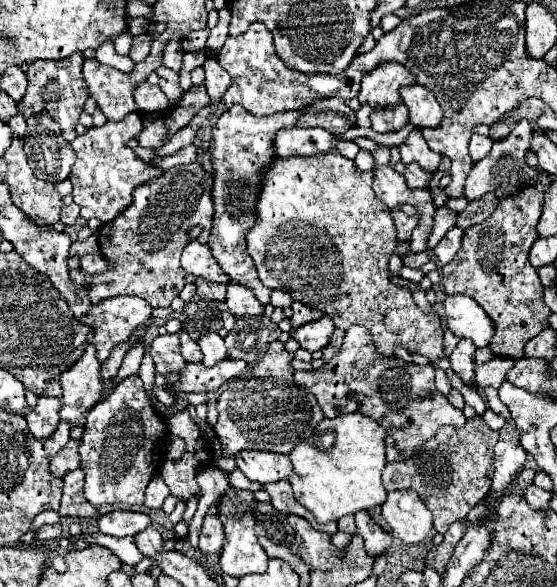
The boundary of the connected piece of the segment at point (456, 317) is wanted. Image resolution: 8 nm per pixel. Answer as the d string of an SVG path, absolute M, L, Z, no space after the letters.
M456 295L444 299L444 313L448 321L448 329L458 335L470 339L476 347L486 347L494 337L494 321L488 313L470 297Z

